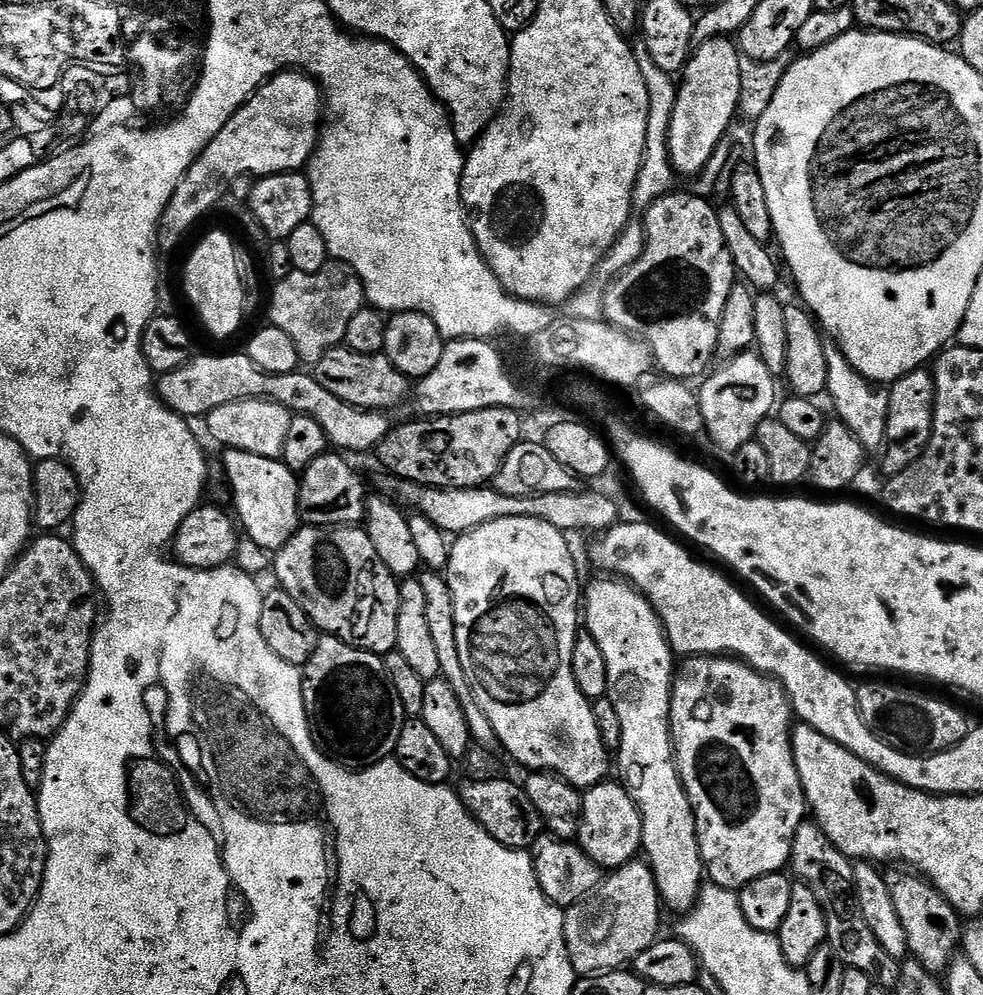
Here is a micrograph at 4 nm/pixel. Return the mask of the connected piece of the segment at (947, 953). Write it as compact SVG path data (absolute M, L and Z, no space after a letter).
M892 866L889 872L883 873L886 882L886 890L890 890L890 898L894 901L894 911L898 914L898 919L902 921L902 930L906 930L906 942L911 957L918 961L927 972L933 974L947 973L948 965L952 963L962 944L962 917L953 908L952 903L942 895L928 880L925 880L919 872L915 870L905 870L900 866Z

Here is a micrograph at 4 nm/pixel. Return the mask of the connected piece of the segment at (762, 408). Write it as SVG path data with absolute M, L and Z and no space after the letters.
M752 350L719 366L721 368L717 367L703 381L705 384L698 388L698 399L706 436L709 436L725 454L731 454L738 450L738 446L746 446L746 442L755 440L758 426L773 415L778 404L778 380L768 369L766 362L762 362L762 358Z

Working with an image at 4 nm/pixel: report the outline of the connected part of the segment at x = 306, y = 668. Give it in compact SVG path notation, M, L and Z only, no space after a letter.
M324 634L317 639L316 649L308 663L303 665L302 675L308 728L329 760L344 768L359 770L389 759L395 753L398 734L406 717L394 699L388 676L384 673L384 661L377 653L355 648L336 636Z

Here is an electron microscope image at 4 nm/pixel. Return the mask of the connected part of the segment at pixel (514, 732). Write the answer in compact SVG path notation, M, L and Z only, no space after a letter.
M498 518L451 541L446 579L454 606L458 658L478 706L494 726L499 747L525 764L525 769L552 772L587 790L609 779L610 752L598 734L593 701L578 690L572 673L574 642L582 620L582 583L568 540L565 533L538 518Z

